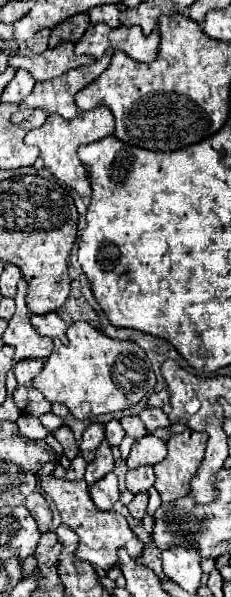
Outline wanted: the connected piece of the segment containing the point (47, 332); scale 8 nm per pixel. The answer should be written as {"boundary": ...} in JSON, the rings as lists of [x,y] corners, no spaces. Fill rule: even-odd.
{"boundary":[[[50,312],[50,314],[30,314],[30,322],[42,336],[60,338],[64,344],[68,342],[68,338],[66,338],[66,328],[68,326],[56,312]]]}

